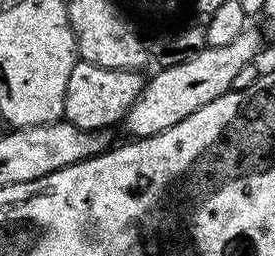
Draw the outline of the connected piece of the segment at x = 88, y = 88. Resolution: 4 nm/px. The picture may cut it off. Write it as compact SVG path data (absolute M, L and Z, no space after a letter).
M78 61L67 81L64 118L84 131L100 131L112 128L112 123L120 124L145 90L146 80L141 78L135 71L107 69Z

